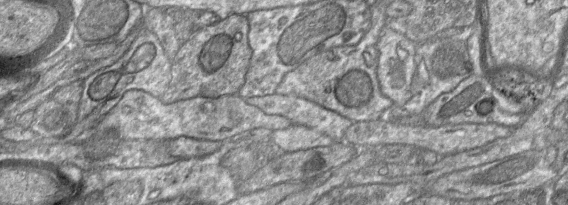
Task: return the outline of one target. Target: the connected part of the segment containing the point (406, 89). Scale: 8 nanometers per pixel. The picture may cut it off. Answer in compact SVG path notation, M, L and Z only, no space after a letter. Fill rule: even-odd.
M384 26L377 43L377 79L380 90L395 106L403 106L412 96L417 44Z

